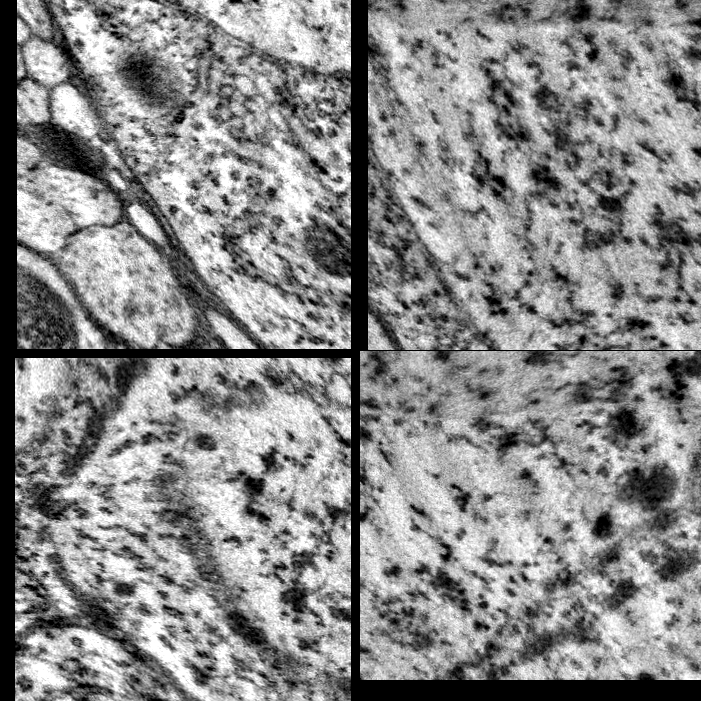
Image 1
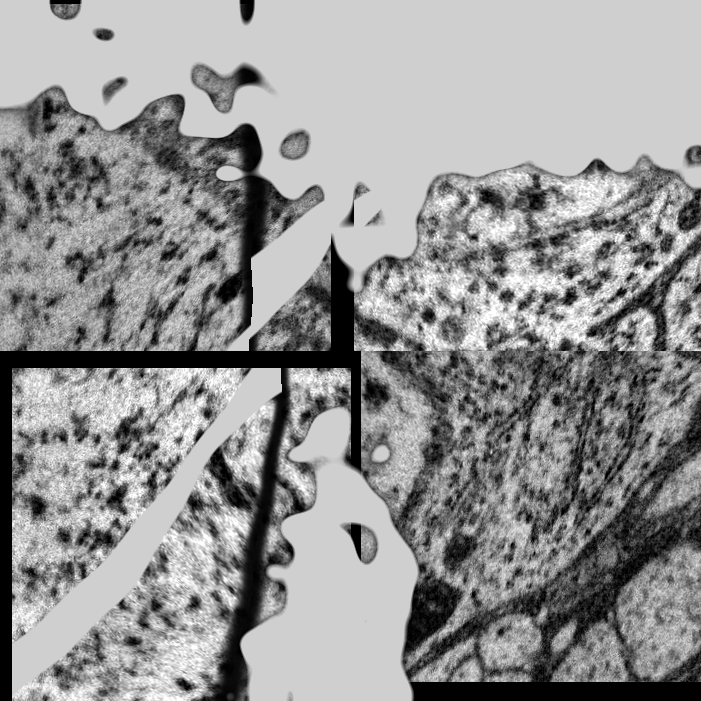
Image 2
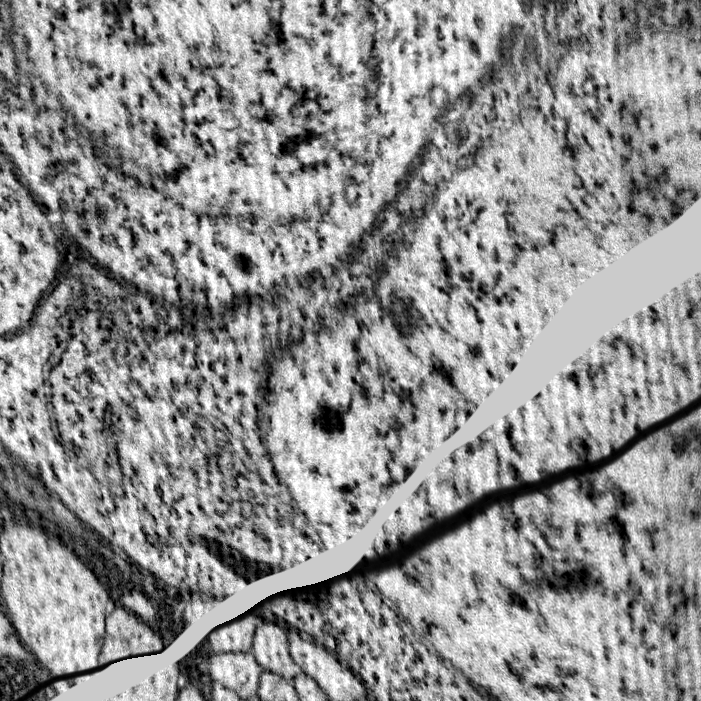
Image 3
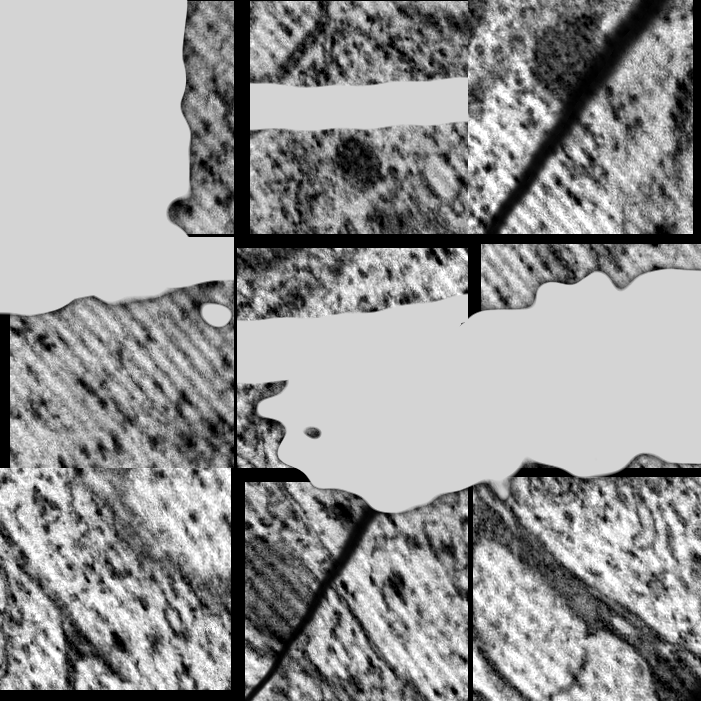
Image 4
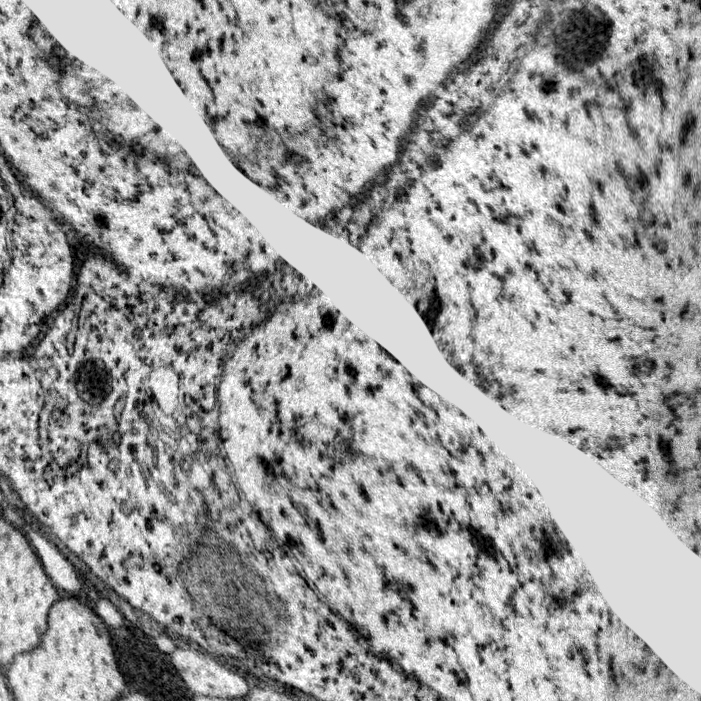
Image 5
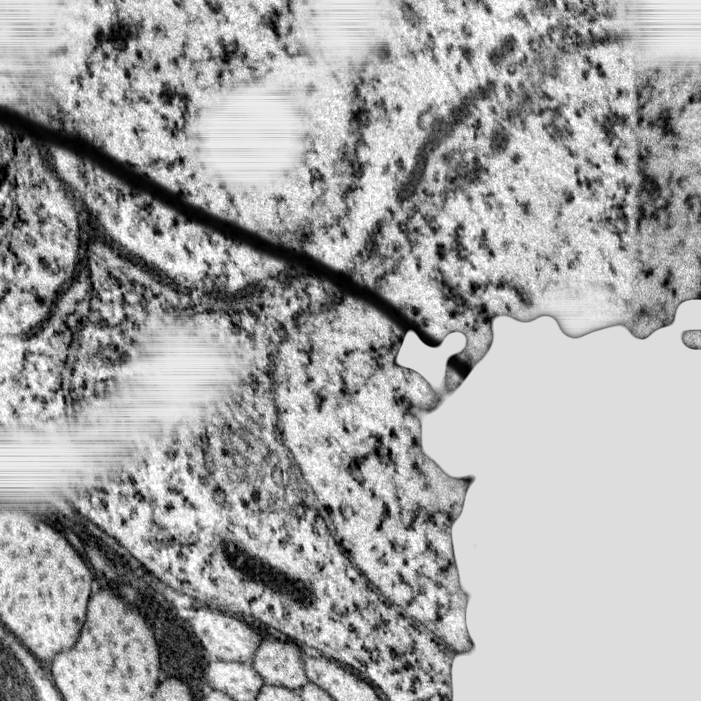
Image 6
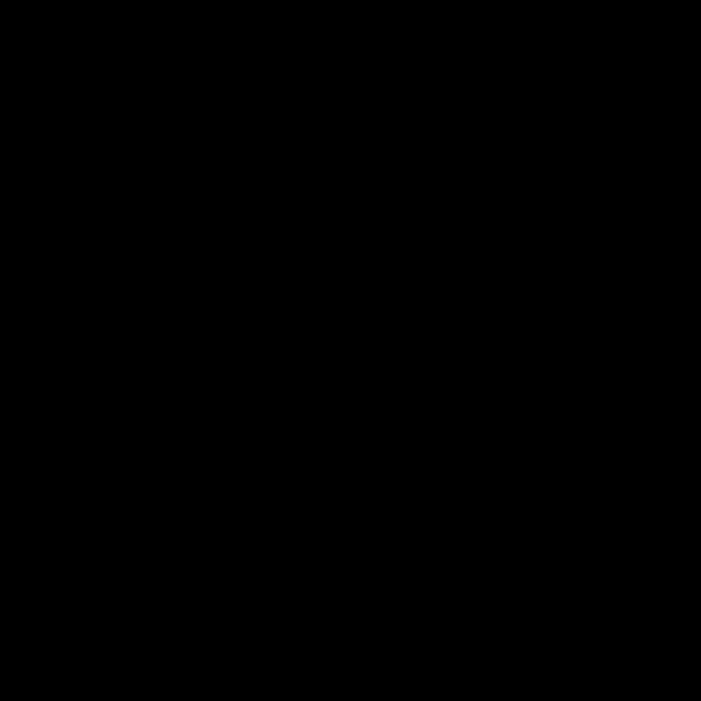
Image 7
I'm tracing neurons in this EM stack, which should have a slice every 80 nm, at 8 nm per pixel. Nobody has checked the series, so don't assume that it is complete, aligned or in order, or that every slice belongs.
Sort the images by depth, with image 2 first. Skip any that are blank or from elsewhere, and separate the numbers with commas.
2, 3, 6, 1, 5, 4

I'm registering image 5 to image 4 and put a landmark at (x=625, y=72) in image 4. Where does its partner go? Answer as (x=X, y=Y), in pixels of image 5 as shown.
(x=697, y=78)

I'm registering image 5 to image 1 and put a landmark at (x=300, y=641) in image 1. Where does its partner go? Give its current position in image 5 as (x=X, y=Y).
(x=90, y=104)

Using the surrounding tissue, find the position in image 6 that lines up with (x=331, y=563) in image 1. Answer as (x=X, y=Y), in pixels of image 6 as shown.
(x=169, y=60)

